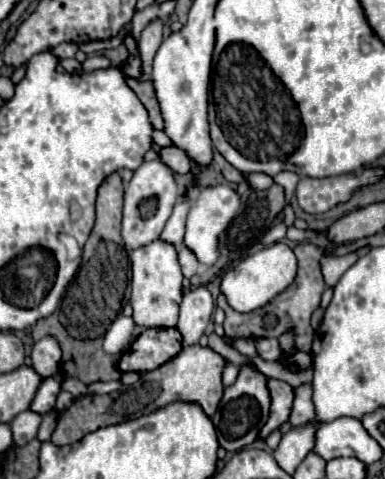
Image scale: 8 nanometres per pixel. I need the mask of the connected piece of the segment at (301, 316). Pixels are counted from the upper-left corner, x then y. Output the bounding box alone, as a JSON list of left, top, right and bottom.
[217,244,325,352]

